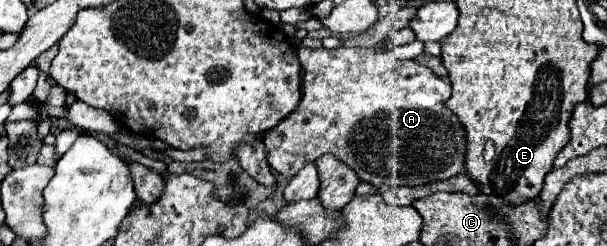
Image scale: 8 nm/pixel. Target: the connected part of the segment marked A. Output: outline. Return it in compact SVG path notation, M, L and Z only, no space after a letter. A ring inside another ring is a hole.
M299 47L297 53L303 67L303 97L291 115L265 133L263 143L269 151L269 165L277 173L293 177L305 163L319 159L323 153L333 153L337 159L355 169L361 181L375 185L379 191L397 185L417 187L463 173L467 131L463 129L459 117L449 113L445 105L451 95L451 83L435 77L431 69L417 63L415 59L397 59L393 49L395 47L385 50L396 59L389 63L387 53L377 49L339 47L329 51L321 47L313 51Z

